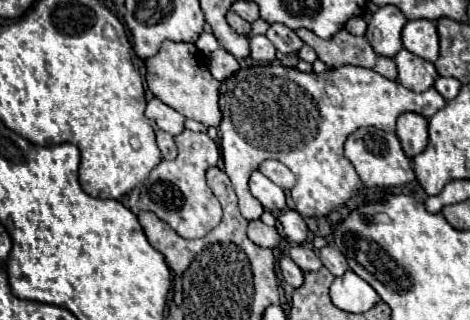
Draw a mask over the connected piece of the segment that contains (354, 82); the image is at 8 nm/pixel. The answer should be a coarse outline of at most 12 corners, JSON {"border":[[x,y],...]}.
{"border":[[280,61],[220,85],[224,171],[248,221],[266,159],[326,215],[362,187],[344,141],[444,105],[372,69]]}

